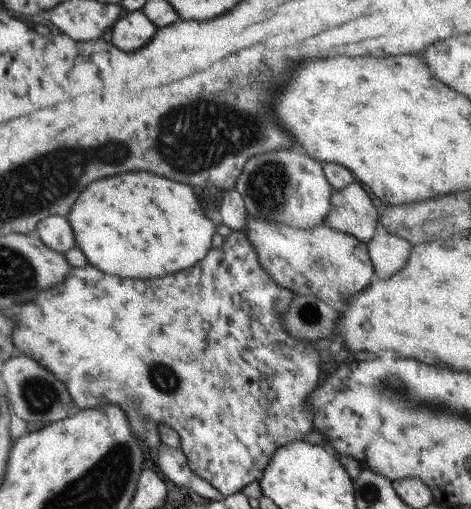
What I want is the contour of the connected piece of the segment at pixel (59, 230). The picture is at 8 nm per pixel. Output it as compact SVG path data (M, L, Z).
M61 215L40 220L34 232L47 248L55 252L65 253L76 244L68 220Z

